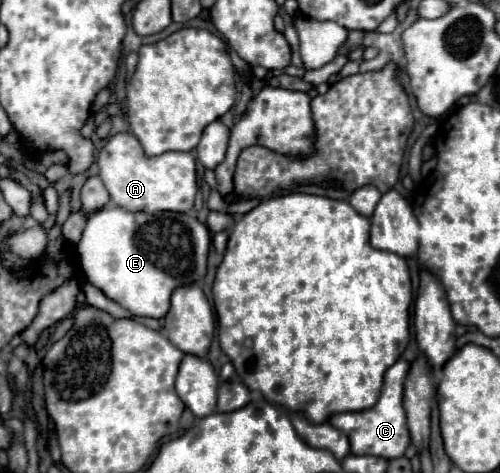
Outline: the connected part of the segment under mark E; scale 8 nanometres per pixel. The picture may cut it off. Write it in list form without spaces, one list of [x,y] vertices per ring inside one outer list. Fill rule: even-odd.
[[[104,207],[88,219],[78,243],[80,265],[86,279],[108,299],[136,317],[160,319],[168,313],[170,295],[184,285],[206,277],[210,231],[188,213],[128,213]]]

